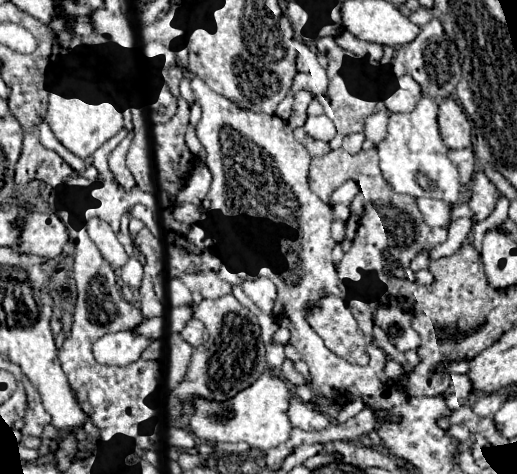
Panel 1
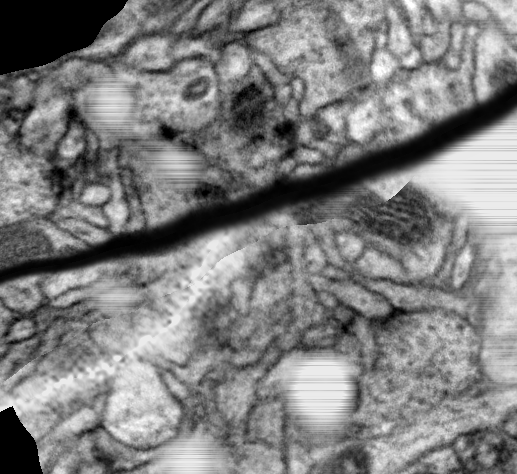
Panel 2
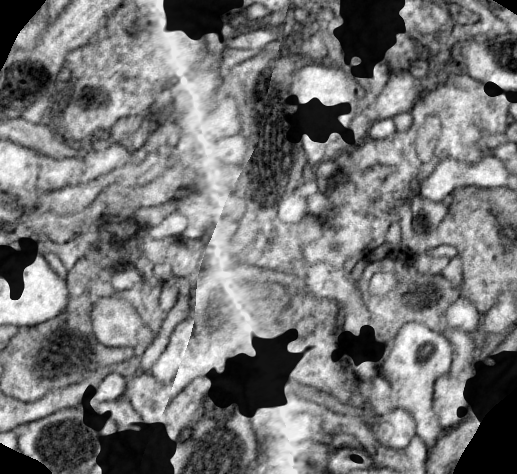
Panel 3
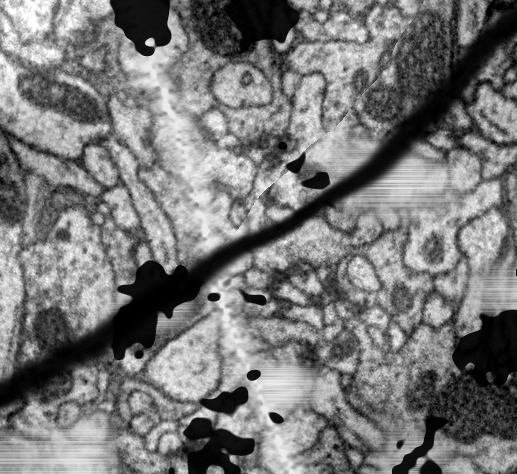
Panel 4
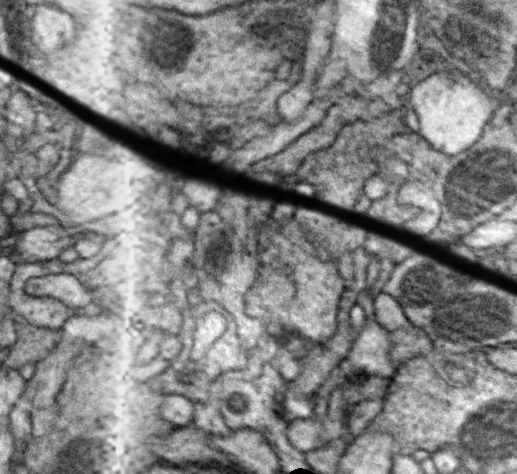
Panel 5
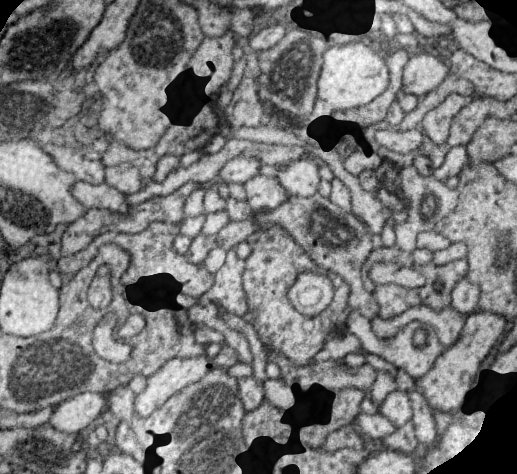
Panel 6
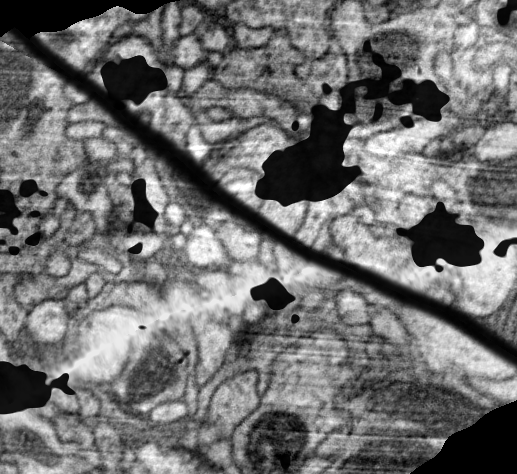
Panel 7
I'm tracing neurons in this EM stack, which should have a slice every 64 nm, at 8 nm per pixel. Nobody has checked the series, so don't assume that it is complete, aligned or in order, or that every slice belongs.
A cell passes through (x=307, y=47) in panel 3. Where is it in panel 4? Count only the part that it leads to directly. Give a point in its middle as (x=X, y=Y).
(x=138, y=401)

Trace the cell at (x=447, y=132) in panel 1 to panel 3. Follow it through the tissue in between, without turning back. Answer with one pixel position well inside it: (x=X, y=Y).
(x=452, y=396)

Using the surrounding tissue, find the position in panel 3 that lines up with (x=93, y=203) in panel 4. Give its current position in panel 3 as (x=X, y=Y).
(x=88, y=142)

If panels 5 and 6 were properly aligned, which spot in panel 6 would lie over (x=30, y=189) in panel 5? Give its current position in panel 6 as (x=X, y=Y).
(x=379, y=31)

